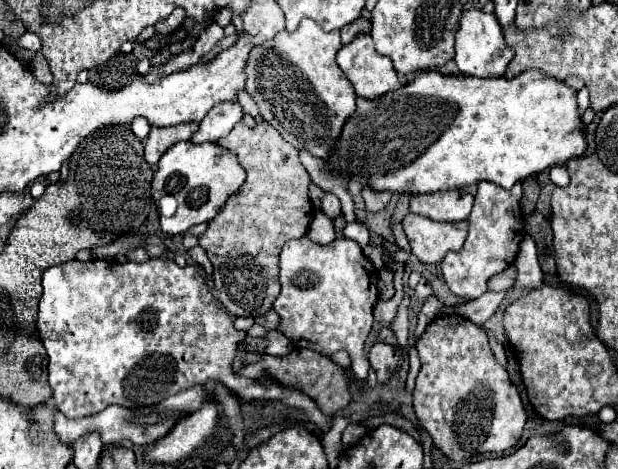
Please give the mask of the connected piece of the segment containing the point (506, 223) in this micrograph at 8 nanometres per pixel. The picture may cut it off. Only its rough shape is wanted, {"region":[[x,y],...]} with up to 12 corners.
{"region":[[479,182],[469,236],[441,262],[461,300],[515,262],[521,184]]}

